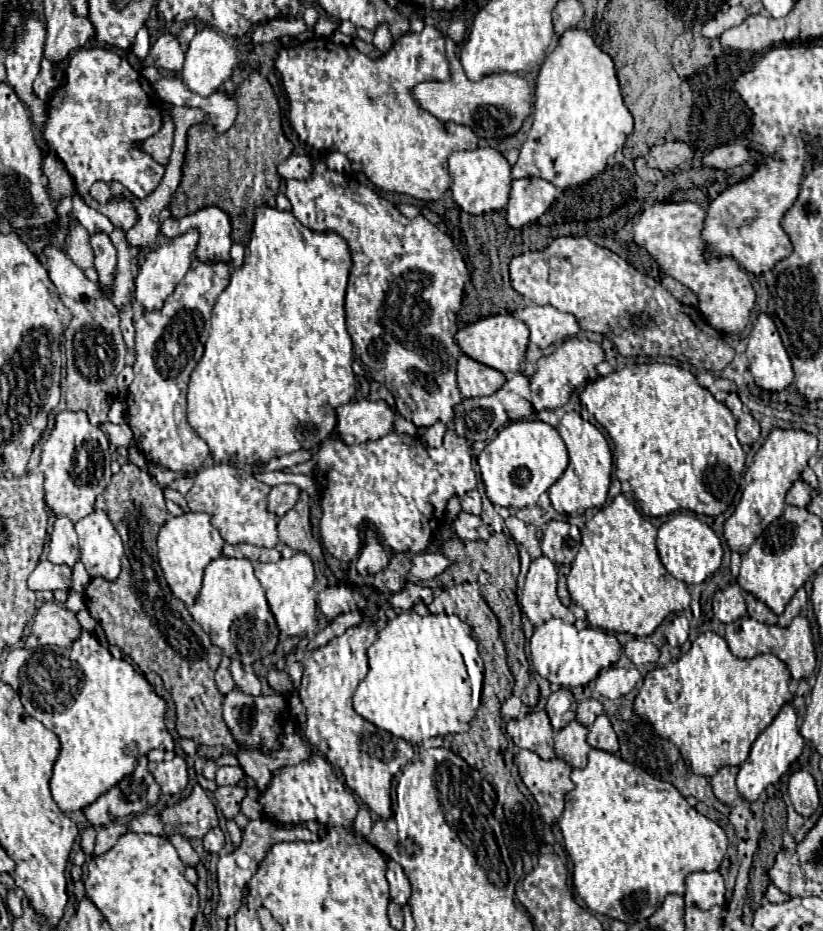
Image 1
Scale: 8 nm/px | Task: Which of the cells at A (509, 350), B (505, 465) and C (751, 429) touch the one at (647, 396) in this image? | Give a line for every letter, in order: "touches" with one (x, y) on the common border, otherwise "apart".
A: apart
B: apart
C: touches (735, 421)

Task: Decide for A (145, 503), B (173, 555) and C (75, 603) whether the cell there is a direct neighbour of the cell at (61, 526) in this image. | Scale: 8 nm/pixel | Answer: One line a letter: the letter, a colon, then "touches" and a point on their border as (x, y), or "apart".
A: apart
B: apart
C: apart

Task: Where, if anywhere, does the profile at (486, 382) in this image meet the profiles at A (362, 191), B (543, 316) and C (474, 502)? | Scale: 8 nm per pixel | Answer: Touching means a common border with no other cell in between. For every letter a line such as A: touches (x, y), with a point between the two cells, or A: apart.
A: touches (456, 376)
B: apart
C: apart

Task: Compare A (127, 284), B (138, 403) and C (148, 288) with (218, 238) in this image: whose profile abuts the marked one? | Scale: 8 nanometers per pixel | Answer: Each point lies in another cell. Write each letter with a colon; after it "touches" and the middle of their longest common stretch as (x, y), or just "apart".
A: apart
B: touches (210, 263)
C: touches (197, 240)

